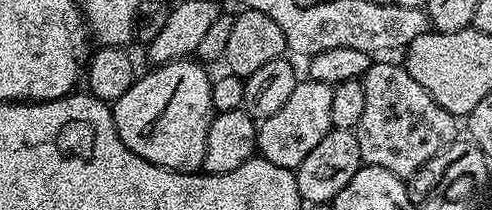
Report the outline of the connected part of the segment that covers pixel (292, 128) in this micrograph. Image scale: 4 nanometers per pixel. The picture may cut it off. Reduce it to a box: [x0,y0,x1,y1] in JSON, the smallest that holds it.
[256,78,334,169]

